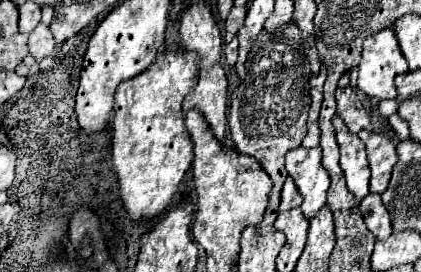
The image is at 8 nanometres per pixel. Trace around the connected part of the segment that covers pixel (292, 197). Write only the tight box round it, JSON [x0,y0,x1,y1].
[279,177,301,211]

